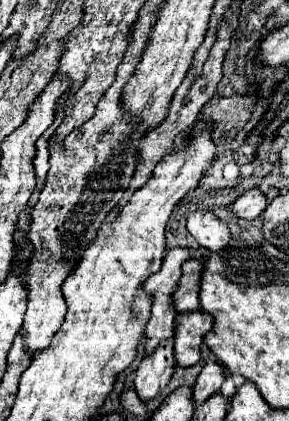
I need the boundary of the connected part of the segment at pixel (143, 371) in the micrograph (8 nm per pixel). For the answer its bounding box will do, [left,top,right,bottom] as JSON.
[134,340,176,402]

